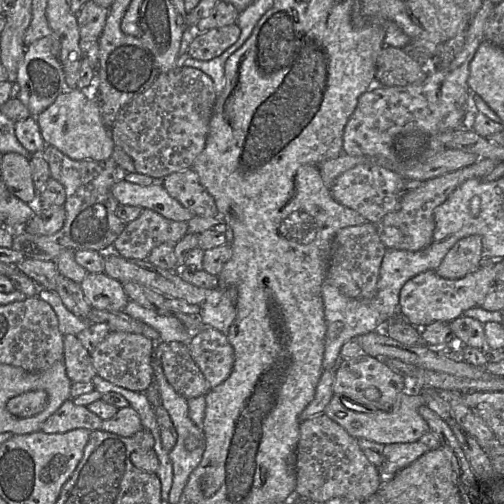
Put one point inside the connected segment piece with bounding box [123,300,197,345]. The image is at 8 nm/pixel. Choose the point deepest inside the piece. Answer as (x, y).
(170, 328)

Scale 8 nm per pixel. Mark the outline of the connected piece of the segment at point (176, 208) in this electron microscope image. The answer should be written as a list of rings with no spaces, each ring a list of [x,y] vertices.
[[[122,180],[113,185],[112,194],[120,205],[151,209],[170,220],[187,222],[195,216],[170,196],[161,183],[140,186]]]

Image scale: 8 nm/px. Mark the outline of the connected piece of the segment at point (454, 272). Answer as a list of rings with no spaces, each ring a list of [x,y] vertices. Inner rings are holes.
[[[471,235],[455,243],[436,269],[445,279],[460,279],[475,271],[484,263],[482,239]]]

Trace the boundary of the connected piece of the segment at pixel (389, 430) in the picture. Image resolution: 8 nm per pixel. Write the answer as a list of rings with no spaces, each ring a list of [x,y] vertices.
[[[419,390],[405,391],[397,397],[395,403],[387,411],[367,410],[364,406],[346,401],[345,405],[342,398],[334,394],[324,414],[356,439],[374,441],[382,445],[407,443],[419,441],[424,434],[430,431],[428,423],[419,414],[419,407],[425,405],[425,399]]]

